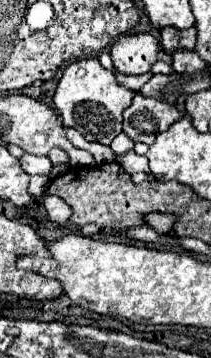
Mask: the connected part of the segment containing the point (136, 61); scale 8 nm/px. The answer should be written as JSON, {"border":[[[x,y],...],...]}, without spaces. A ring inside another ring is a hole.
{"border":[[[149,32],[123,34],[111,46],[111,60],[121,74],[145,74],[157,62],[159,44]]]}

